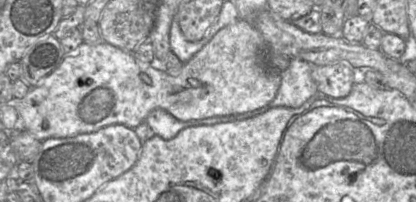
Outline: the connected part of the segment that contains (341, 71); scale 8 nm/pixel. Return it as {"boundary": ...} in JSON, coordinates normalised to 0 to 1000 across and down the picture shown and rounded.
{"boundary":[[[805,312],[805,317],[791,317],[791,322],[752,322],[750,386],[762,421],[762,446],[764,446],[762,470],[784,470],[798,485],[827,485],[834,470],[839,470],[846,436],[851,431],[849,342],[865,342],[865,337],[844,337],[832,312]]]}

